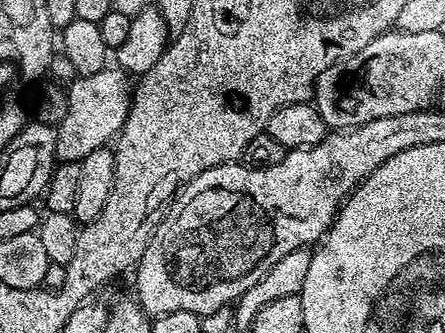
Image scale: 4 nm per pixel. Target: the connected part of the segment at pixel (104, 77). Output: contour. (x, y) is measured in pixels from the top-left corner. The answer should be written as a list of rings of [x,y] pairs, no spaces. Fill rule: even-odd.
[[[108,65],[101,73],[81,75],[70,81],[67,87],[67,108],[65,117],[58,120],[55,127],[55,157],[59,163],[78,163],[80,159],[89,157],[93,149],[108,146],[118,136],[125,125],[125,117],[131,108],[133,83],[127,72],[120,71],[118,66]]]

